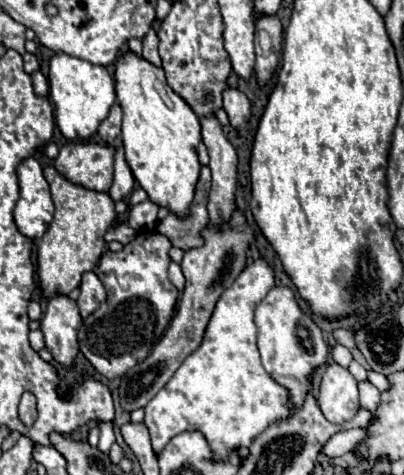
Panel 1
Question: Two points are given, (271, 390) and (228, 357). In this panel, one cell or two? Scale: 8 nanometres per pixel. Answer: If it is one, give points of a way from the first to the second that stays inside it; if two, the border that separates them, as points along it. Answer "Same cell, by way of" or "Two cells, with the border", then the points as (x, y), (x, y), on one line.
Same cell, by way of (256, 382)

